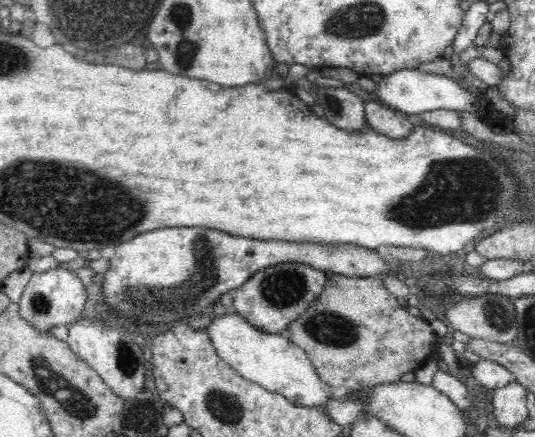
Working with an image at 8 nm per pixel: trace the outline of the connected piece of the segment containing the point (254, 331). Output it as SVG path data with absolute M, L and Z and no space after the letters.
M230 309L222 317L215 315L205 330L221 359L245 379L286 397L291 405L320 407L329 400L331 386L321 381L308 355L290 340L288 334L263 333Z

